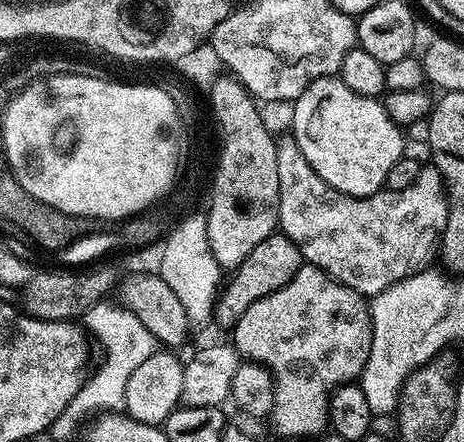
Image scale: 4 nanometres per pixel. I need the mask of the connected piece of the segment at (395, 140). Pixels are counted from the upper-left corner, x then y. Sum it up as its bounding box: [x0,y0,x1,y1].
[292,77,407,199]

